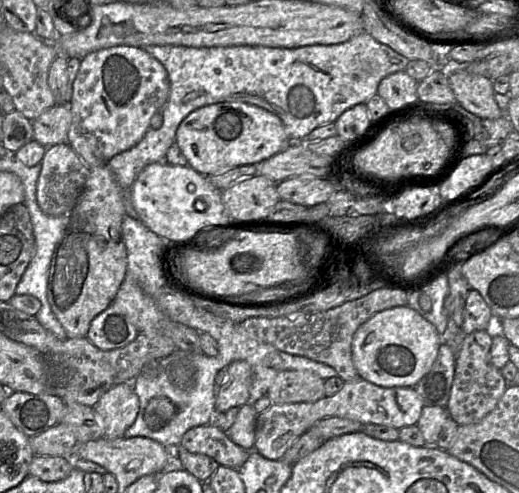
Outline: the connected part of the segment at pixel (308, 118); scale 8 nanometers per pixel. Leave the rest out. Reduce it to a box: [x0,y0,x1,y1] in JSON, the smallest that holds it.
[107,32,410,204]

